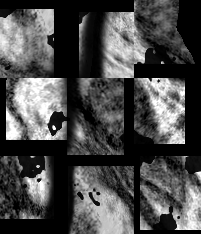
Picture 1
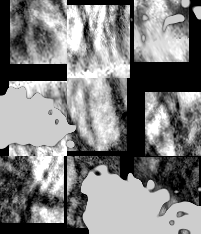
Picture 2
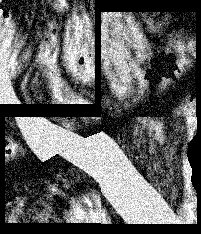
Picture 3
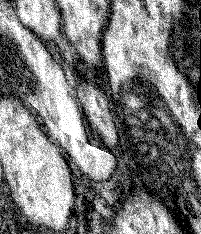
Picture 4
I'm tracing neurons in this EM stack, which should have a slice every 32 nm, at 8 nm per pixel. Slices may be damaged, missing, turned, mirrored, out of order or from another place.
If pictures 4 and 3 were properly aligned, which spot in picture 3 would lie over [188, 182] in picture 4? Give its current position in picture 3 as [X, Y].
[175, 184]

